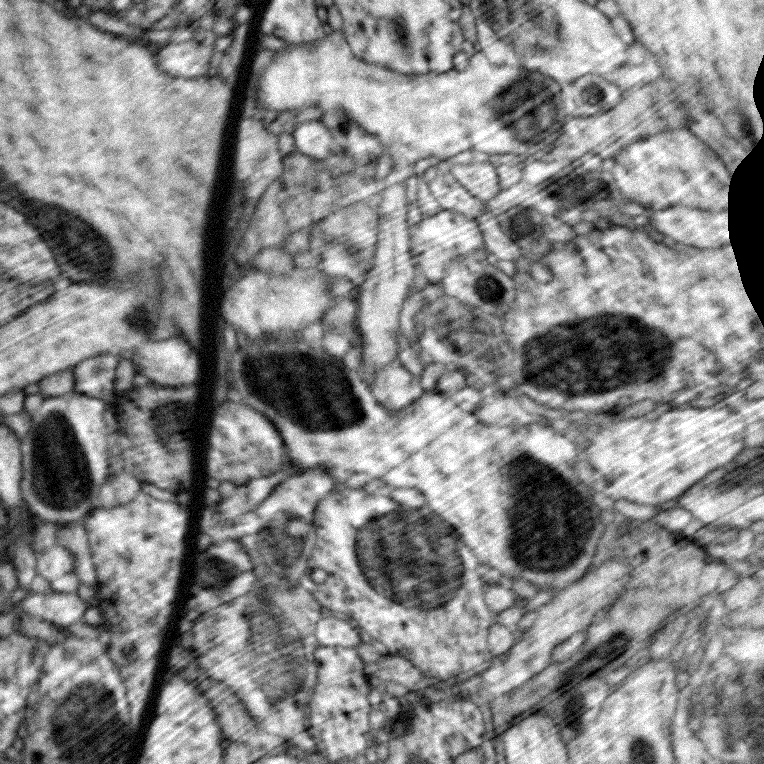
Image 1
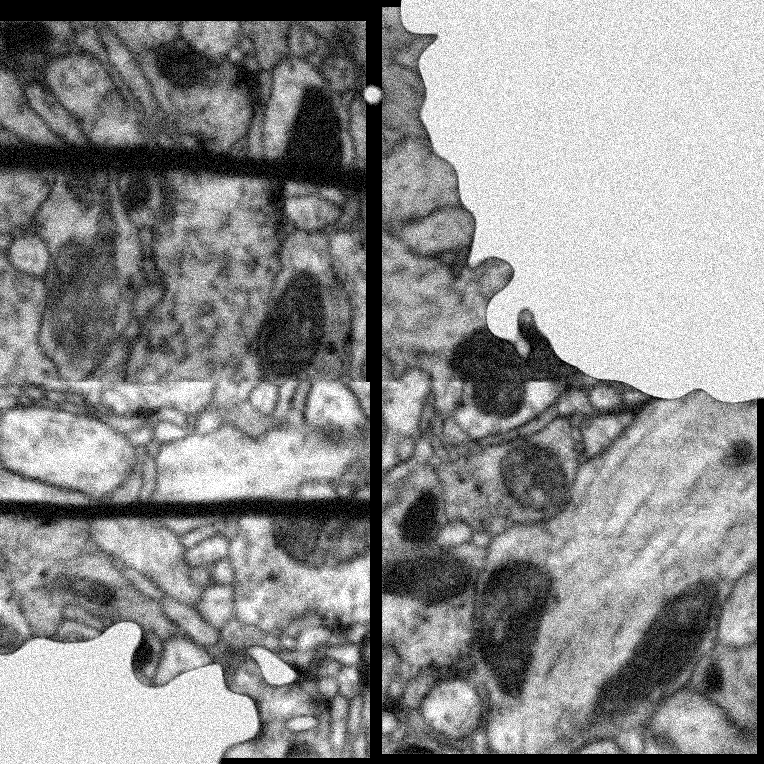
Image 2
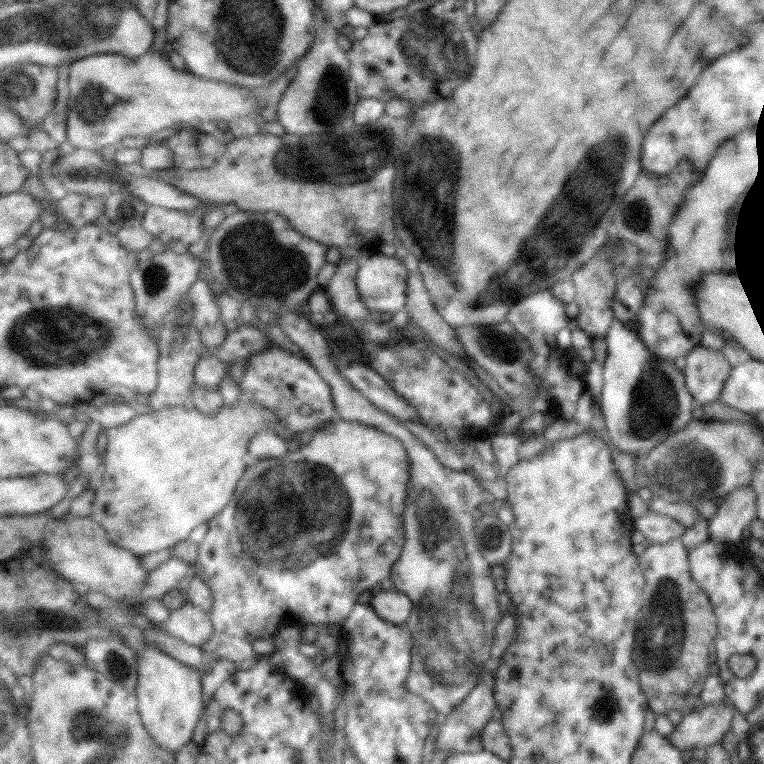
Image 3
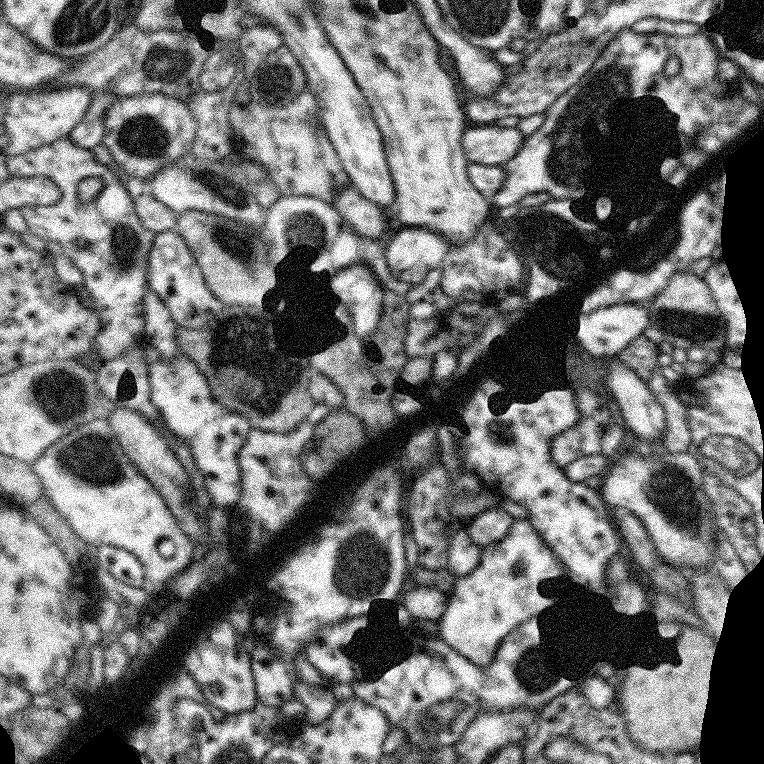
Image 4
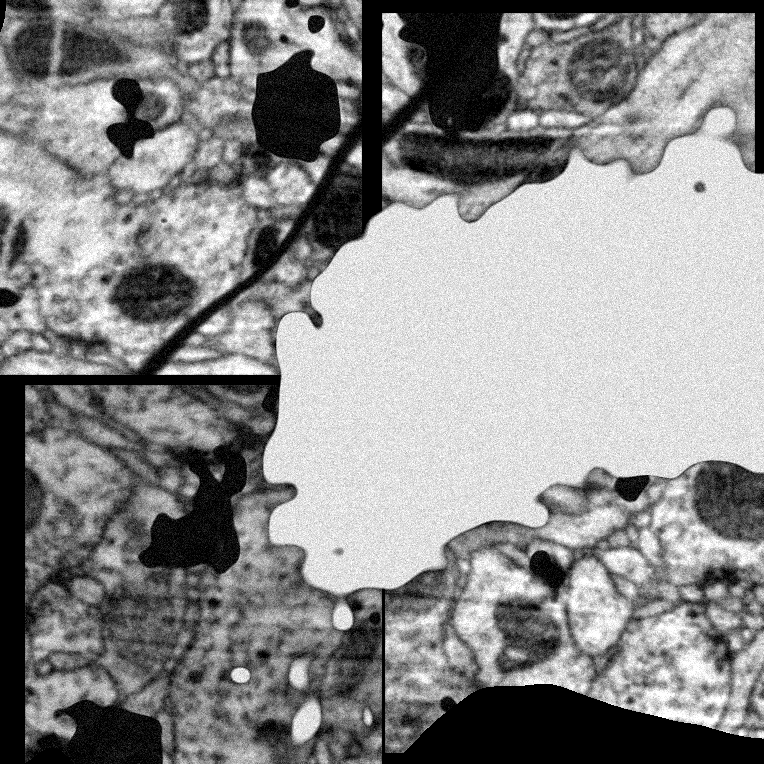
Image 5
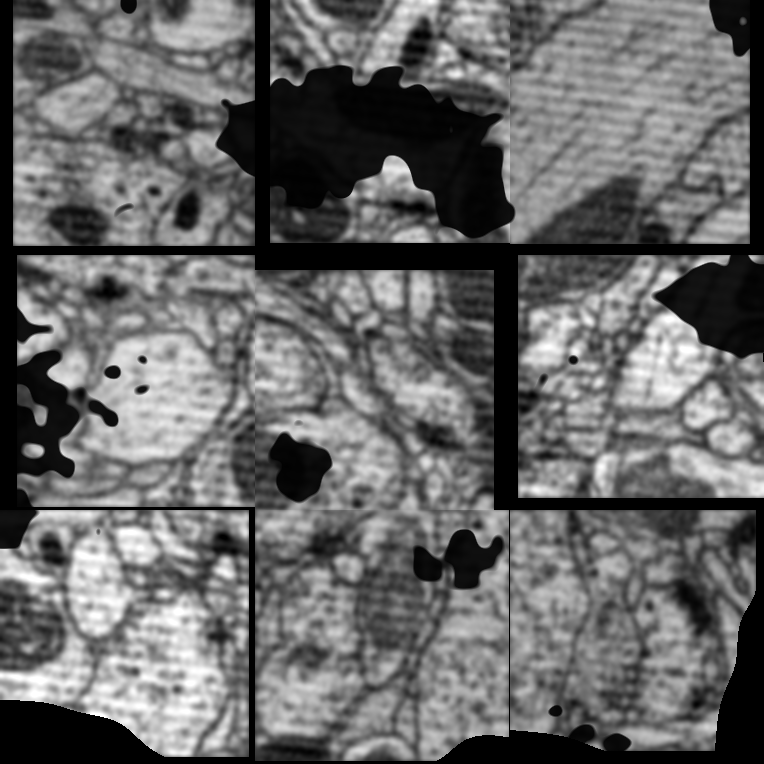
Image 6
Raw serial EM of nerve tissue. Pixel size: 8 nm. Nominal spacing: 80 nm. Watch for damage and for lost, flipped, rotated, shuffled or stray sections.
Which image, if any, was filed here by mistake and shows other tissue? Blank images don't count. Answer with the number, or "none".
4

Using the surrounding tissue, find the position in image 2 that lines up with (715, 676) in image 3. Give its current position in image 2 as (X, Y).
(340, 378)

